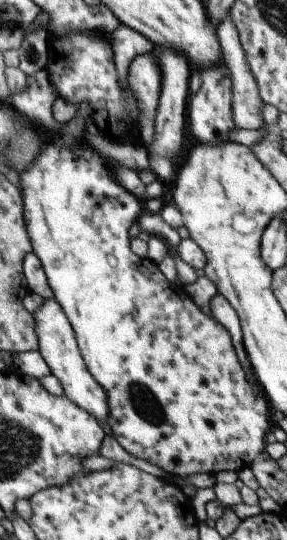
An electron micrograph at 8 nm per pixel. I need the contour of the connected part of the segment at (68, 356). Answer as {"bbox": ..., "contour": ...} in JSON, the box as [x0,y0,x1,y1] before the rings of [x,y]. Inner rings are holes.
{"bbox":[32,299,108,420],"contour":[[[43,299],[39,308],[32,313],[35,319],[35,328],[38,336],[38,351],[50,368],[50,374],[55,375],[63,385],[64,395],[71,399],[78,407],[90,412],[98,420],[108,419],[107,397],[99,383],[89,372],[81,351],[75,331],[70,320],[61,308],[61,305],[53,299]]]}

